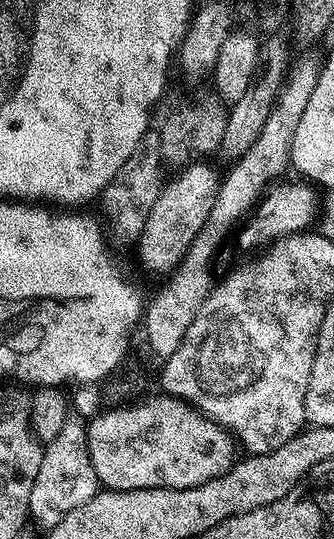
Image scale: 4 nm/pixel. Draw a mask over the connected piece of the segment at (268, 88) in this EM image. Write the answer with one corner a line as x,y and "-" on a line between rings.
271,34
259,45
257,54
257,67
253,70
253,79
249,81
249,90
245,90
242,98
229,105
227,110
227,125
225,126
225,138
221,138
221,146
218,150
220,157
224,156
227,162
239,160
257,142
257,134
261,134
265,122
275,105
275,99
285,86
285,79
289,73
289,52
287,44
282,40
282,35

